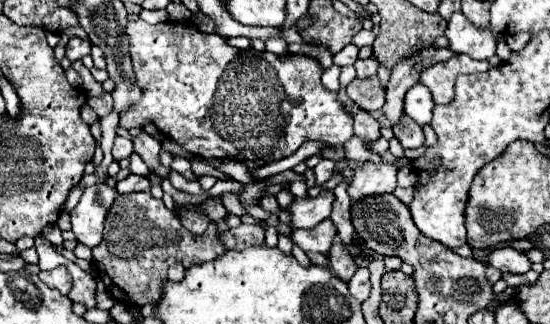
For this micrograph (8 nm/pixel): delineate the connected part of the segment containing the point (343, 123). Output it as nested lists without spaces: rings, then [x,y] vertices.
[[[136,20],[136,22],[128,22],[126,26],[126,34],[130,36],[130,60],[132,60],[132,68],[134,68],[134,76],[136,76],[136,84],[142,90],[142,98],[132,104],[126,112],[120,114],[120,126],[128,130],[130,128],[142,128],[144,124],[152,122],[156,124],[168,138],[172,138],[174,142],[178,142],[180,146],[184,146],[190,154],[202,156],[202,158],[238,158],[238,160],[254,160],[260,166],[282,160],[290,154],[294,154],[306,140],[318,140],[324,142],[326,146],[338,146],[338,144],[346,144],[352,136],[352,112],[346,110],[340,102],[338,102],[338,92],[332,92],[328,88],[322,86],[320,76],[324,72],[322,64],[306,54],[286,54],[286,56],[278,56],[278,54],[270,54],[270,52],[256,52],[256,50],[238,50],[226,44],[226,40],[218,34],[204,34],[192,26],[186,24],[174,24],[174,22],[162,22],[162,24],[146,24],[144,20]]]

